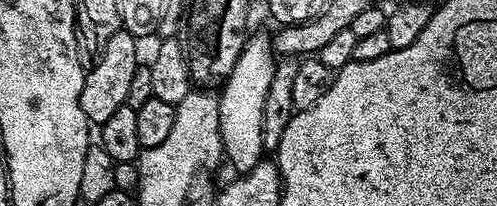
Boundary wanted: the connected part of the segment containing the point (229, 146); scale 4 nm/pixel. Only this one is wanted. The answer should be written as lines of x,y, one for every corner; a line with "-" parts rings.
246,40
241,50
241,58
220,86
222,87
221,93
219,92
221,147
227,161
230,161
237,171
252,169
263,157
261,116
265,106
265,97
269,93
275,72
272,61
274,58
268,52
261,53
264,49
267,49
266,42
264,45
261,41

